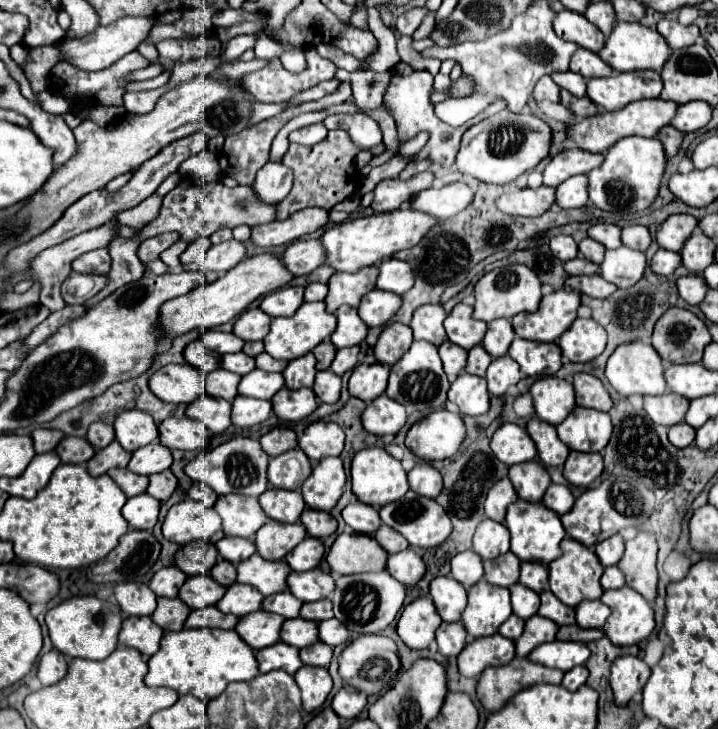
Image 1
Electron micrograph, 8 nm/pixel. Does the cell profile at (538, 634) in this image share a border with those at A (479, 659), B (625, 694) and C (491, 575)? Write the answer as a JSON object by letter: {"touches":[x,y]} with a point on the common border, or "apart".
{"A":{"touches":[515,648]},"B":"apart","C":"apart"}

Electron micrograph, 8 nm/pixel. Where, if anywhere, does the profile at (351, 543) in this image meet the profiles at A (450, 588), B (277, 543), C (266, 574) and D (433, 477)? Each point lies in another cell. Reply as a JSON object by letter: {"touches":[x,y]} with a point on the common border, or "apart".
{"A":"apart","B":"apart","C":"apart","D":"apart"}

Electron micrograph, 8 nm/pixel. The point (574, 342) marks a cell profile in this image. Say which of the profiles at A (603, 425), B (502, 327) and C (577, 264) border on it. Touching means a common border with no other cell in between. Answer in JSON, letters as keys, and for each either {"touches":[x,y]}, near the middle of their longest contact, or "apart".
{"A":"apart","B":"apart","C":"apart"}

